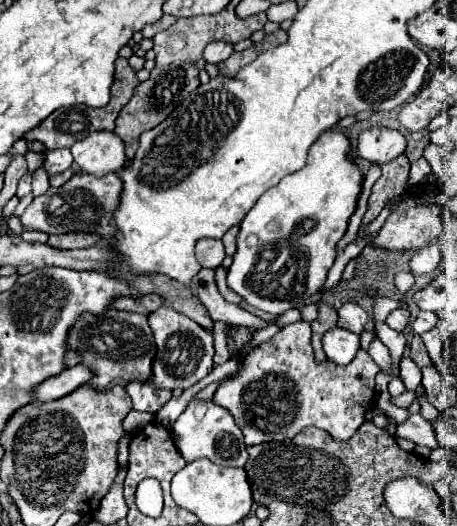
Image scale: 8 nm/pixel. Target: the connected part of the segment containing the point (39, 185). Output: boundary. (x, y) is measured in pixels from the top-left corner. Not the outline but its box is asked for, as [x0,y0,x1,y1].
[32,168,50,196]

